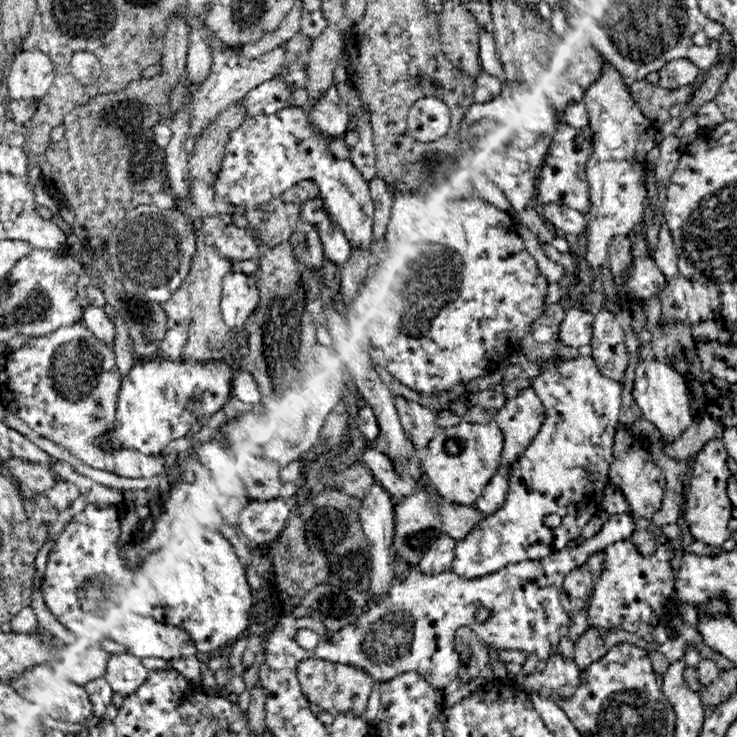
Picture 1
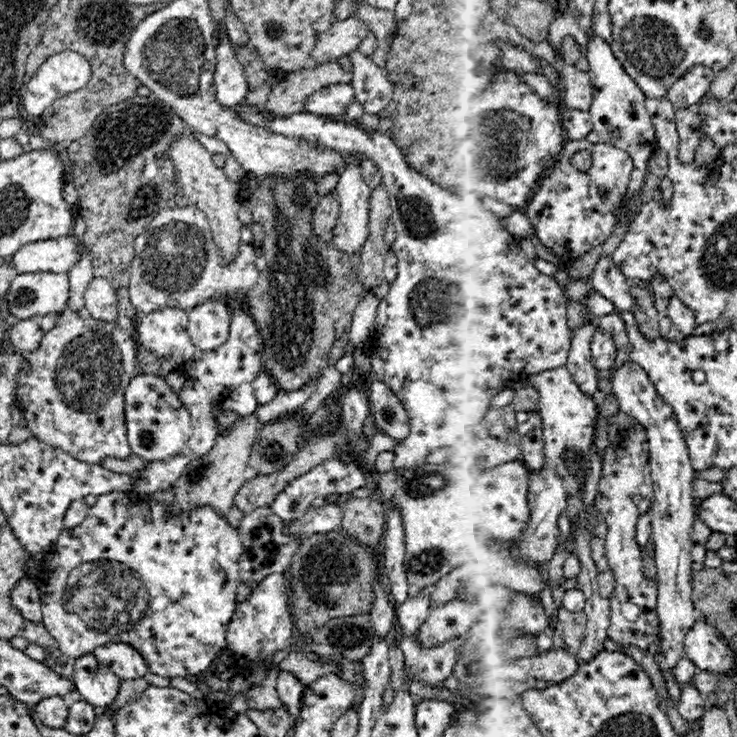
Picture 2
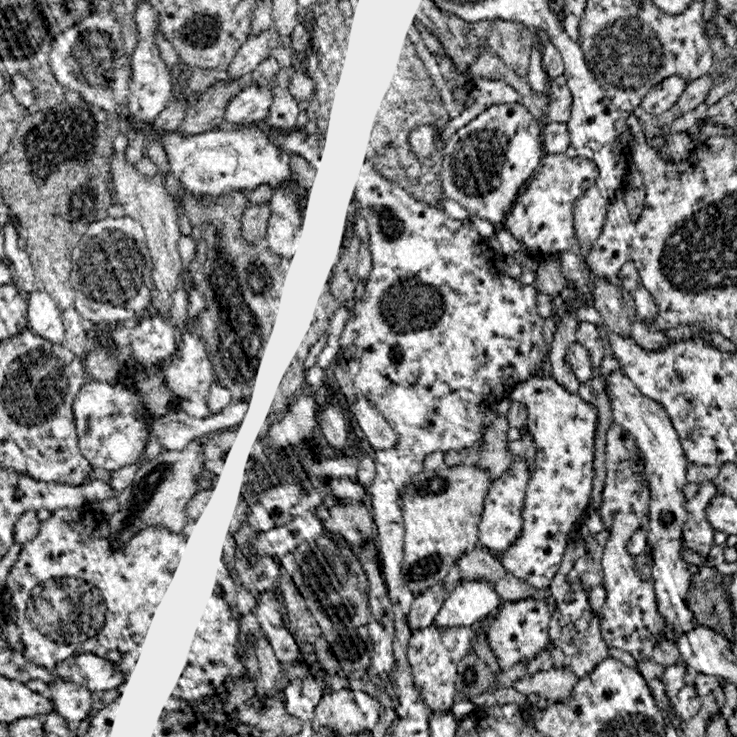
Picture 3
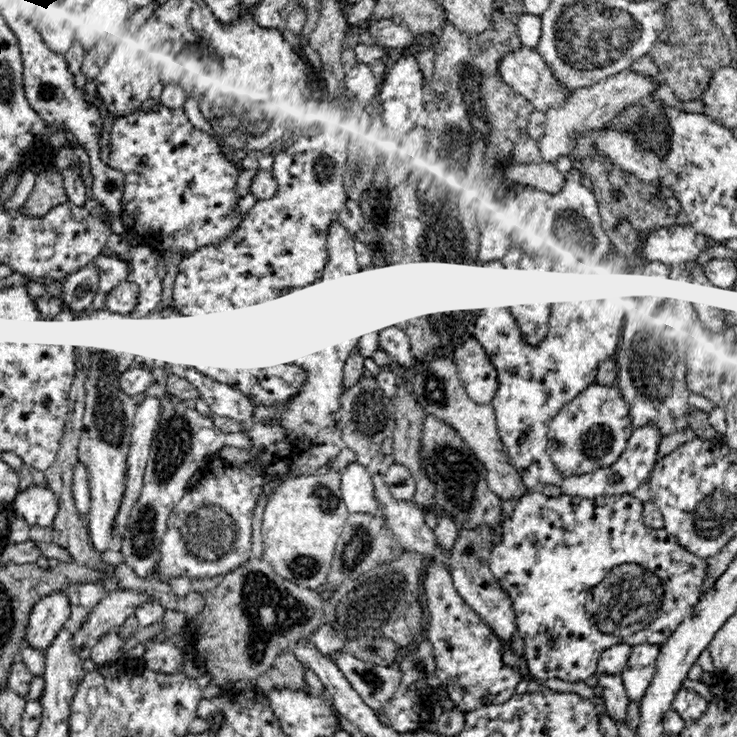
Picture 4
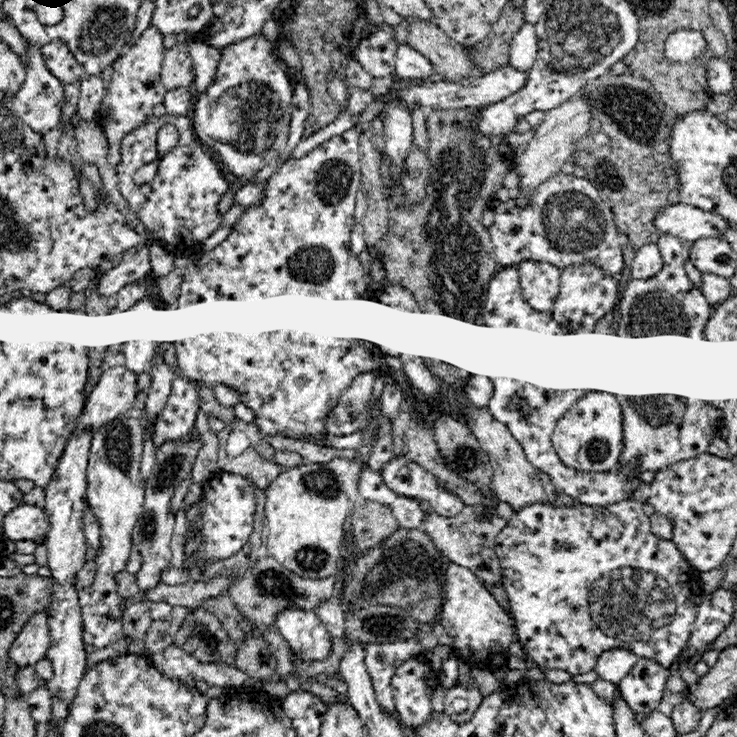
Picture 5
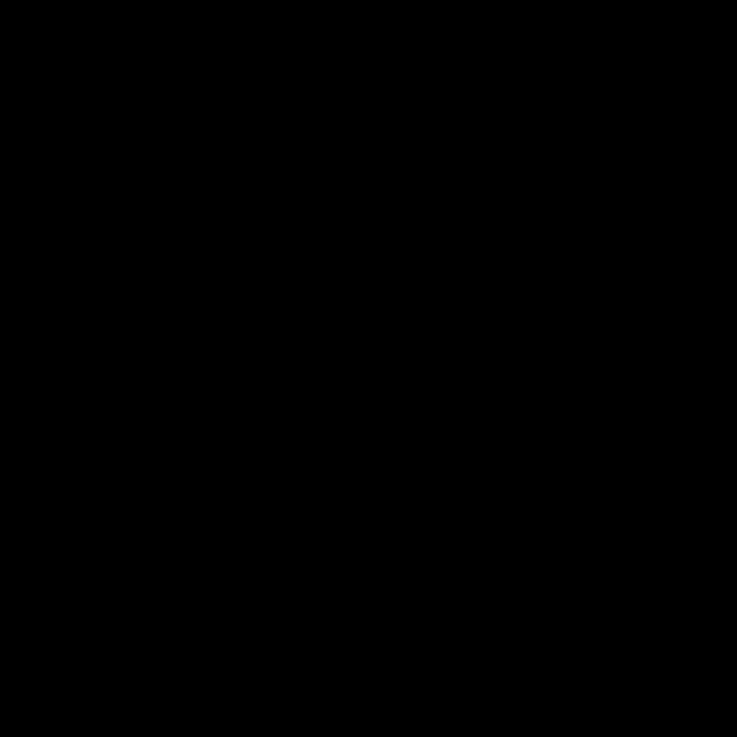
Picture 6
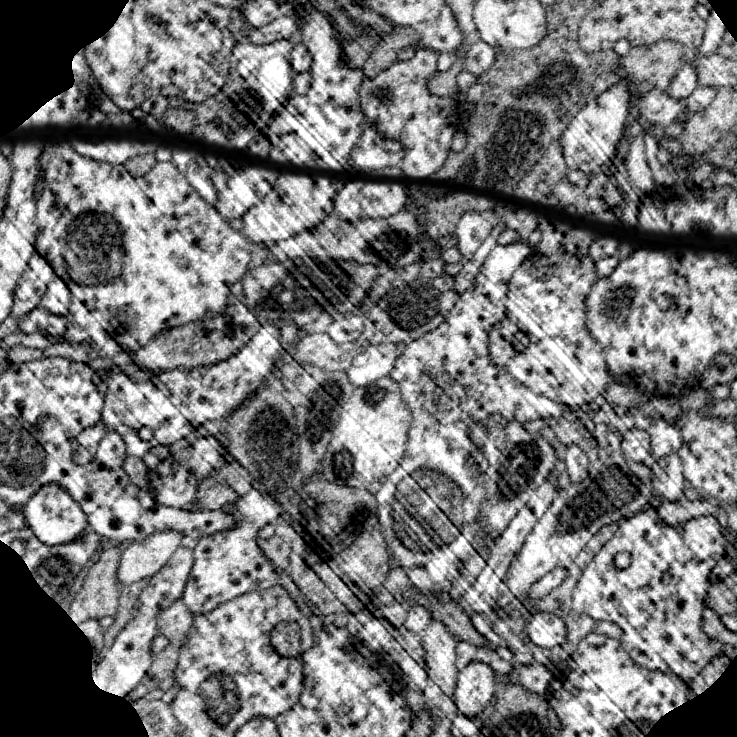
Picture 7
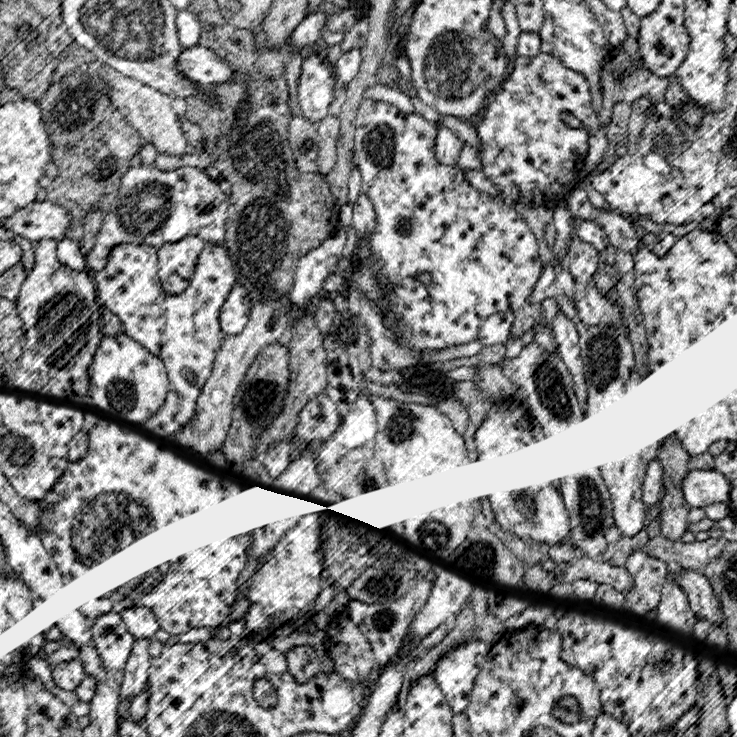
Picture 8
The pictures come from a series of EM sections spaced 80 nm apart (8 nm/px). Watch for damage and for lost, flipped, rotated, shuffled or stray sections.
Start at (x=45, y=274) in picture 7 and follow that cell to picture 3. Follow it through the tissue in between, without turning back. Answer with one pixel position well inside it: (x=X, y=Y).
(x=73, y=702)

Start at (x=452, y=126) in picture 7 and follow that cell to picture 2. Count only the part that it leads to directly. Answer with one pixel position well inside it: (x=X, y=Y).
(x=176, y=264)

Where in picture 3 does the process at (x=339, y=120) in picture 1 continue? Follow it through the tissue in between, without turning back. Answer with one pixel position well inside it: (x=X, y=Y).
(x=284, y=115)

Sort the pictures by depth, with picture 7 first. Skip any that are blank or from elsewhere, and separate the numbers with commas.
7, 4, 8, 5, 2, 3, 1

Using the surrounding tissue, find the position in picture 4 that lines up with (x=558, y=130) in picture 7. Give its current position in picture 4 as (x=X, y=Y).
(x=428, y=112)

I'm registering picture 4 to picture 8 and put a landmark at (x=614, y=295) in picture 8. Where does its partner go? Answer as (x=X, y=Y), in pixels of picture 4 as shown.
(x=99, y=369)

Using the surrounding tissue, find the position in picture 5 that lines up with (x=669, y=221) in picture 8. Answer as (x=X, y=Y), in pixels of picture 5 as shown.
(x=49, y=284)

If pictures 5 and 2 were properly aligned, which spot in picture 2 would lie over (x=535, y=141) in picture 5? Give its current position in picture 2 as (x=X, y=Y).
(x=216, y=171)

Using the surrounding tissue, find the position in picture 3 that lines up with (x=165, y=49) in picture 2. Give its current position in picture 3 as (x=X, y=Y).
(x=81, y=56)

